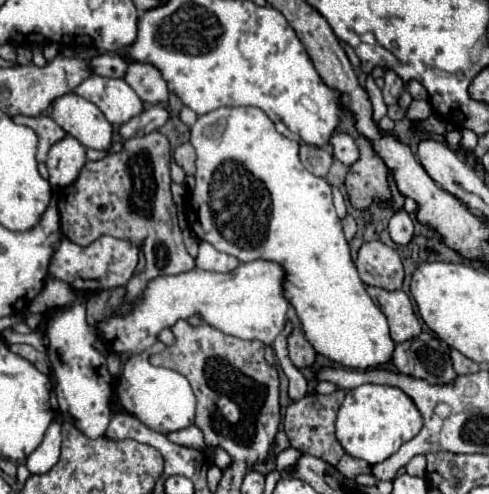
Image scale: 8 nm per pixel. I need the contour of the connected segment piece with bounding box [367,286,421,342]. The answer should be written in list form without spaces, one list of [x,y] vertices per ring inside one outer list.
[[[367,286],[367,292],[385,314],[393,342],[405,342],[421,334],[421,324],[413,312],[411,298],[403,290],[389,292],[377,286]]]

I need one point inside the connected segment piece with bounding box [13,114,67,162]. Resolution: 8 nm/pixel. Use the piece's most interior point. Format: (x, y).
(49, 133)

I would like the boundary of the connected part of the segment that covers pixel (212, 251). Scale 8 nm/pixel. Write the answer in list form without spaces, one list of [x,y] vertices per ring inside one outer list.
[[[199,242],[199,254],[195,258],[195,264],[201,270],[229,272],[229,270],[233,270],[239,264],[239,260],[233,258],[233,256],[229,256],[229,254],[225,254],[225,252],[219,252],[209,242]]]

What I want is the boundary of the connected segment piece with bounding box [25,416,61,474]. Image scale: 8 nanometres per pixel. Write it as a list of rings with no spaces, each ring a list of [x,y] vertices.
[[[57,416],[51,422],[51,426],[45,432],[43,442],[27,456],[25,466],[29,468],[31,474],[49,472],[59,458],[59,448],[61,448],[61,416]]]

